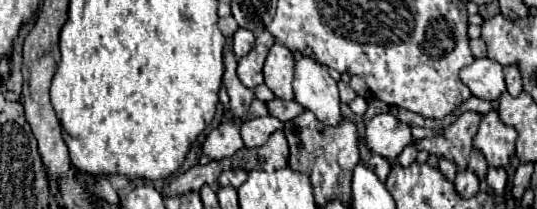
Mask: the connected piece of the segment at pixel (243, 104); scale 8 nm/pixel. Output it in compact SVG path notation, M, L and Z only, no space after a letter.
M227 51L223 55L223 65L225 65L225 75L223 75L223 85L227 87L227 93L231 97L231 109L237 117L243 117L249 111L249 105L255 99L253 89L245 87L239 77L237 77L237 57L233 51Z

